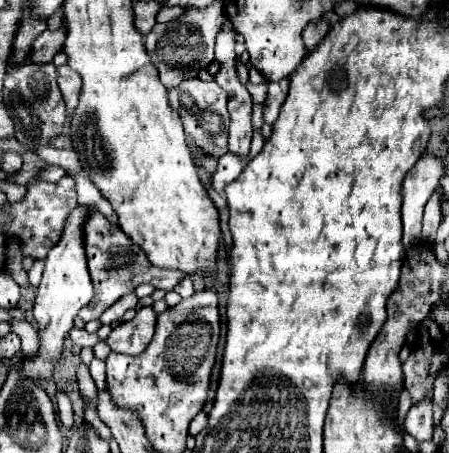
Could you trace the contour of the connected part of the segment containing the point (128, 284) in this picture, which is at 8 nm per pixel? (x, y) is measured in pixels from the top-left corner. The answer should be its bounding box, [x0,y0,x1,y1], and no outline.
[78,209,184,323]

